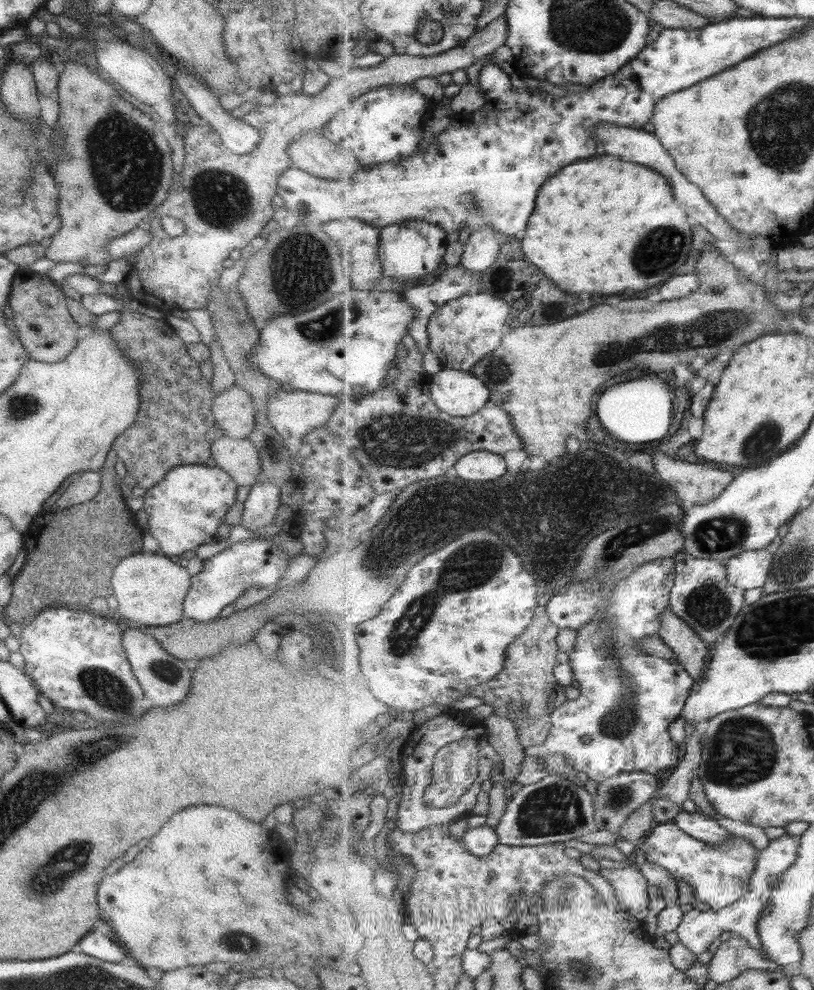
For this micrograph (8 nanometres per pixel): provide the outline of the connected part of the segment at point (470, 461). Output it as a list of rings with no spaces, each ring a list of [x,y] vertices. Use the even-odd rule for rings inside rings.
[[[475,451],[463,456],[454,466],[455,474],[473,482],[497,480],[507,473],[503,456],[489,451]]]

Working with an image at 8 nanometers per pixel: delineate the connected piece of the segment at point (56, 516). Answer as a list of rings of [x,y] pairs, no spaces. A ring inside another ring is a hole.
[[[110,448],[107,451],[106,459],[104,465],[98,470],[100,474],[100,490],[97,492],[96,496],[93,496],[91,500],[85,501],[81,504],[76,504],[70,507],[65,508],[57,508],[55,506],[51,506],[49,510],[51,512],[37,512],[37,518],[32,518],[33,524],[30,524],[29,527],[25,529],[23,533],[24,537],[24,550],[25,550],[25,560],[22,567],[16,573],[13,579],[13,596],[11,596],[11,600],[9,600],[7,606],[5,606],[5,616],[9,618],[9,616],[13,616],[13,620],[23,620],[23,622],[27,619],[32,618],[35,614],[42,610],[43,608],[47,608],[45,604],[81,604],[81,600],[90,600],[93,597],[99,597],[100,595],[103,598],[106,598],[107,595],[110,594],[110,576],[112,574],[112,570],[114,566],[126,556],[131,556],[137,553],[141,553],[141,538],[143,530],[136,524],[136,519],[131,511],[125,505],[124,498],[115,491],[114,488],[114,478],[115,478],[115,470],[113,469],[113,465],[117,462],[118,456],[116,452]]]

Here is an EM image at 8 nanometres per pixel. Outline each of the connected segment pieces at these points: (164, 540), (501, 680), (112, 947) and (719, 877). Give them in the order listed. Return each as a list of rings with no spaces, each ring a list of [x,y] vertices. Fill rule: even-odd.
[[[180,464],[171,467],[157,484],[144,493],[142,509],[146,512],[147,528],[151,536],[158,542],[159,552],[170,558],[183,556],[187,550],[194,551],[200,544],[217,539],[215,530],[223,523],[226,510],[236,501],[237,485],[221,468],[209,467],[205,464]]]
[[[547,605],[540,606],[526,631],[508,646],[502,672],[489,683],[477,684],[469,690],[470,696],[482,699],[484,704],[493,708],[491,715],[503,716],[517,725],[521,745],[526,750],[545,745],[553,728],[552,714],[547,708],[547,700],[558,687],[554,672],[555,668],[560,665],[557,660],[560,651],[557,646],[559,629],[550,619]],[[511,702],[527,704],[527,709],[515,712],[509,709]]]
[[[94,929],[87,931],[78,940],[77,946],[79,946],[79,952],[103,962],[115,964],[115,962],[123,962],[123,960],[131,961],[123,954],[123,948],[119,947],[115,941]]]
[[[675,822],[668,824],[654,825],[650,835],[640,845],[645,852],[647,860],[660,864],[663,868],[671,871],[677,880],[686,881],[691,887],[695,898],[709,905],[715,912],[735,904],[742,896],[750,891],[751,875],[755,872],[759,850],[753,846],[752,841],[743,837],[733,835],[722,843],[706,843],[689,836],[675,825]]]

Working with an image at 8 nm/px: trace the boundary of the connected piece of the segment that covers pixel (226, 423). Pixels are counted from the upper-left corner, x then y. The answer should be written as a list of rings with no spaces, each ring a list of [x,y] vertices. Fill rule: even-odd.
[[[234,384],[215,394],[210,407],[222,433],[229,438],[246,438],[253,430],[255,408],[244,388]]]

